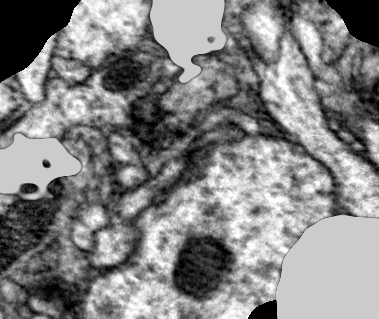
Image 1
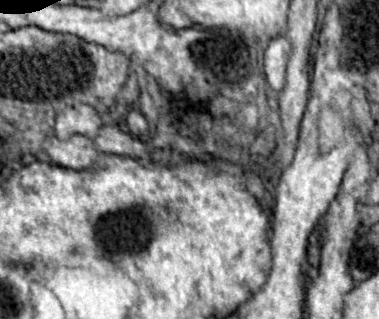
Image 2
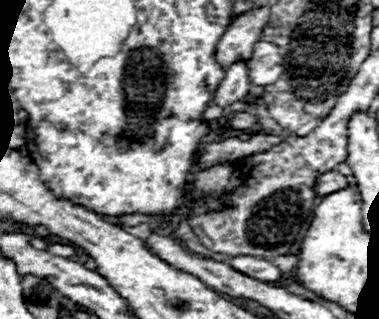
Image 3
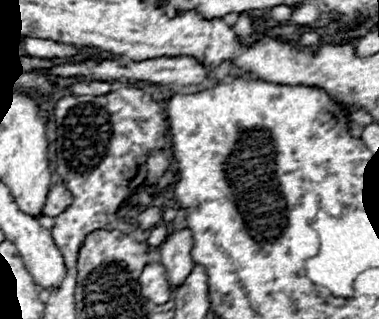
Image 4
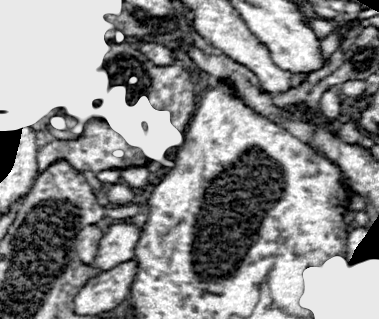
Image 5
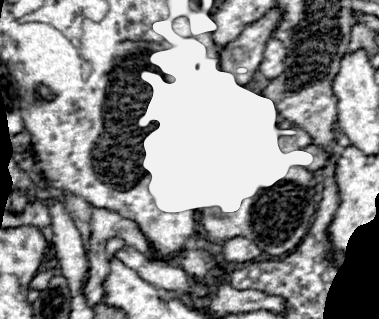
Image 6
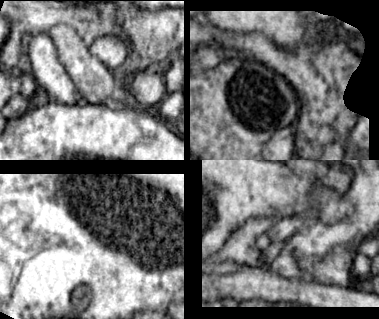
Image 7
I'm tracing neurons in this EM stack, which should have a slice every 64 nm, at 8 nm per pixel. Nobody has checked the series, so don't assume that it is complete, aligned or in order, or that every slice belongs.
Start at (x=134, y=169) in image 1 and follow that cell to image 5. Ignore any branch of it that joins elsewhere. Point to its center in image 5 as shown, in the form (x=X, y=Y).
(x=121, y=194)

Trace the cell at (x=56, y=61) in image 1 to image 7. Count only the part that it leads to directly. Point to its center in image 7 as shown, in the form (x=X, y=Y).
(x=205, y=60)

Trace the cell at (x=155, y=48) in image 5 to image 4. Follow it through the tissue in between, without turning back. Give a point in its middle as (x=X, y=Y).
(x=80, y=87)

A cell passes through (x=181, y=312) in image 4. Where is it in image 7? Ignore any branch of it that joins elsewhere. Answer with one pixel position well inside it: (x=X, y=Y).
(x=49, y=74)

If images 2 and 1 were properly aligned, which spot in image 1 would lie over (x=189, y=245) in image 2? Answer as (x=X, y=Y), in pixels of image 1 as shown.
(x=252, y=213)

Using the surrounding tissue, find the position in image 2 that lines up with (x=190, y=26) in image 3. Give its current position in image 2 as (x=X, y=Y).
(x=61, y=200)

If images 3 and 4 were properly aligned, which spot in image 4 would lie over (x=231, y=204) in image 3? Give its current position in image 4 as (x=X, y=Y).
(x=130, y=136)

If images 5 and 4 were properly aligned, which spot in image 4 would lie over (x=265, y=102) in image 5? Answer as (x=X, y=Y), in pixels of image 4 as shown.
(x=219, y=69)

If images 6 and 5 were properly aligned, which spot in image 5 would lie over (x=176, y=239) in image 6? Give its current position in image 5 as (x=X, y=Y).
(x=219, y=80)

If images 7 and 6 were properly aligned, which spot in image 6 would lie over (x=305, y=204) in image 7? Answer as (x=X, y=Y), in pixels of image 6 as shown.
(x=162, y=269)

